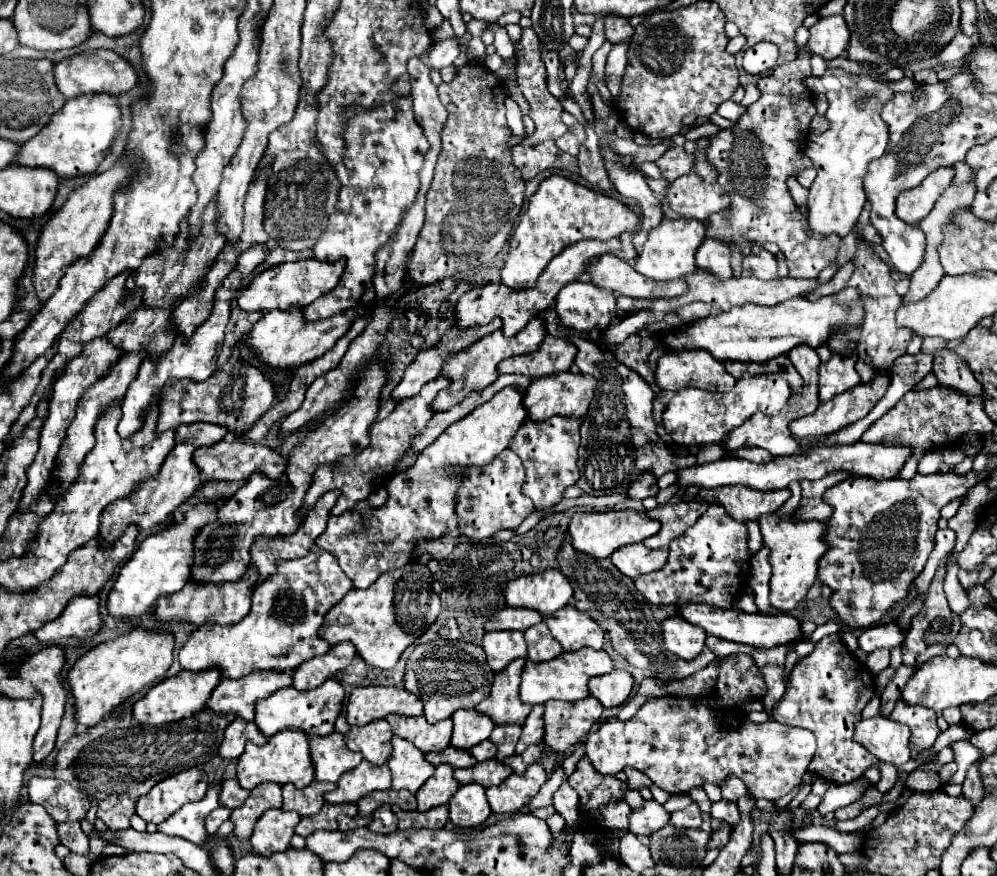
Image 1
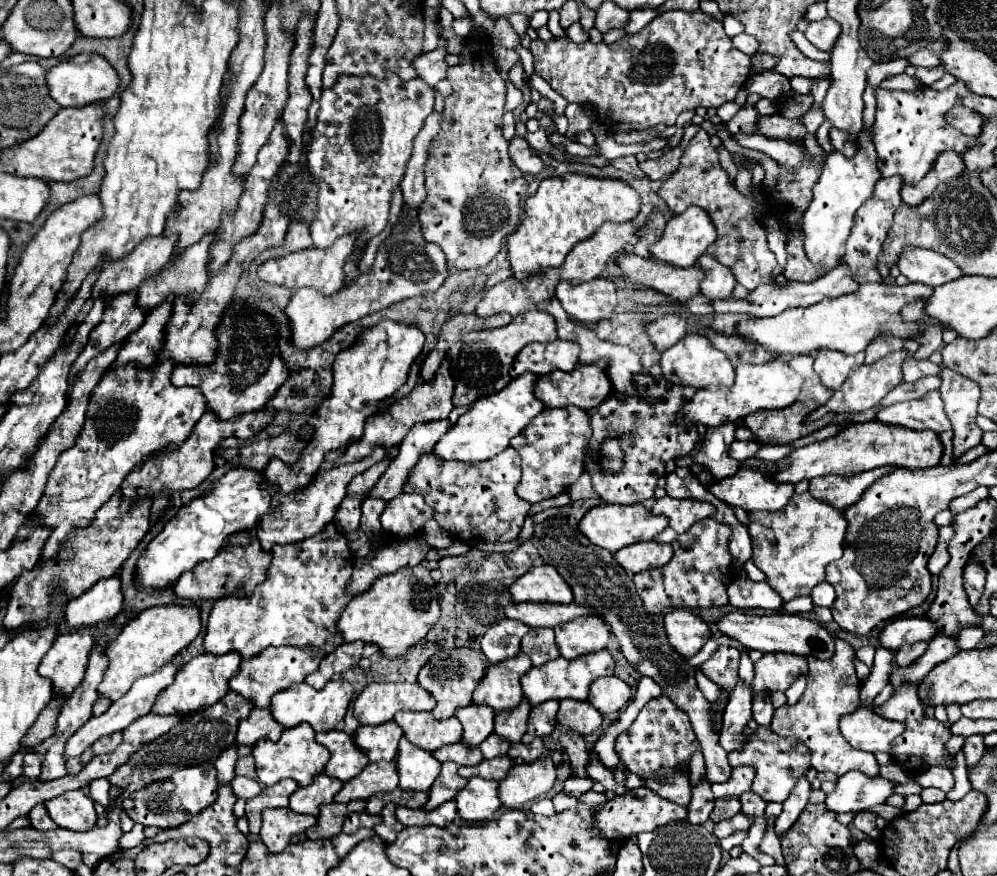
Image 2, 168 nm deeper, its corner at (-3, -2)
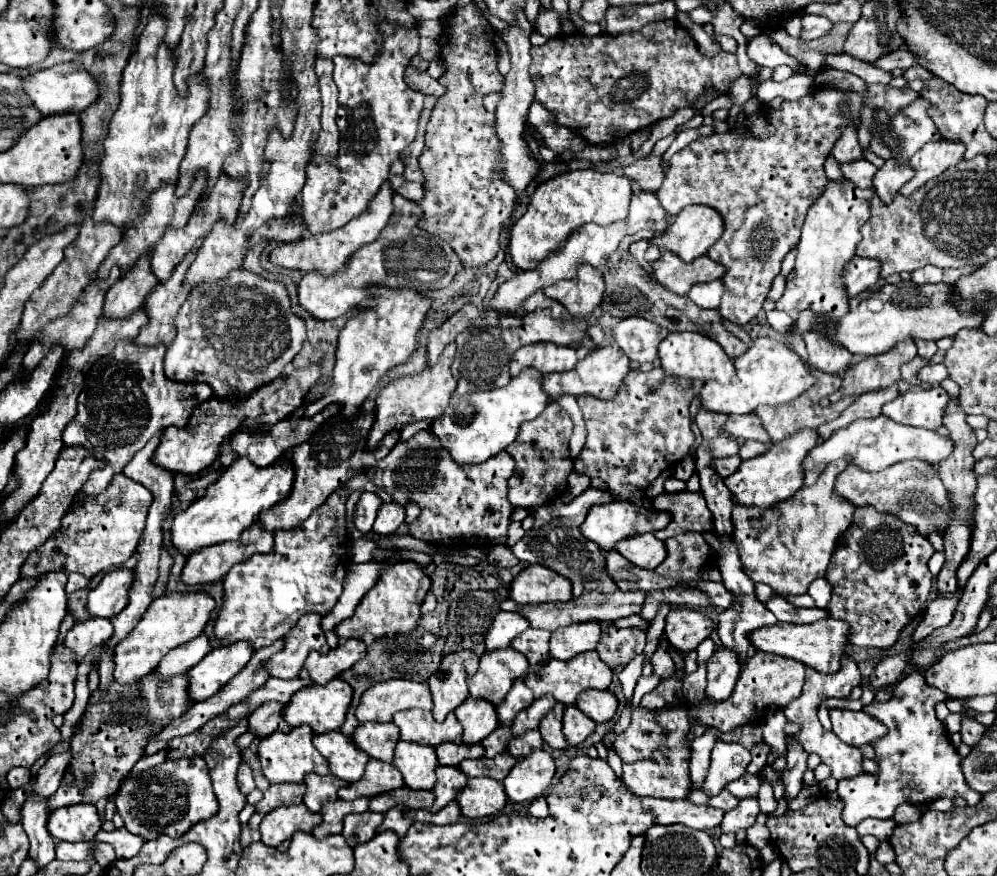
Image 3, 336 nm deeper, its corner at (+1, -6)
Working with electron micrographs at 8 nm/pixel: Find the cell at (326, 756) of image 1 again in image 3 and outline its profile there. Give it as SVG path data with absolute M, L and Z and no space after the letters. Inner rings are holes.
M339 730L317 734L313 736L313 746L327 758L333 776L345 782L357 782L363 776L369 756L363 750L357 750L349 736L341 734Z

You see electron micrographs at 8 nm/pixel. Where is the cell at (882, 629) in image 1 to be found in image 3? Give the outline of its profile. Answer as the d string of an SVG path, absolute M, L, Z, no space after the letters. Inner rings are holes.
M957 590L957 594L949 594L949 598L939 596L935 602L931 602L925 610L925 614L921 616L915 632L913 632L913 642L921 642L923 638L927 638L933 630L947 626L953 618L953 606L957 606L957 598L961 596L961 592Z

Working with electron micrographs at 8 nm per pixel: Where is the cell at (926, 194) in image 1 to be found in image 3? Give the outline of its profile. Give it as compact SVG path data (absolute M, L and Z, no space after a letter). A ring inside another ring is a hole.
M949 140L931 142L929 146L923 146L909 160L909 166L915 170L915 176L899 190L899 194L909 196L917 192L927 180L937 178L947 168L959 164L963 160L963 152L965 146L961 146L961 142L949 142Z

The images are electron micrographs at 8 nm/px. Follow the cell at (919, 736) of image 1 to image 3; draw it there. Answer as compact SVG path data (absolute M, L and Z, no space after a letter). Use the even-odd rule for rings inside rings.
M911 672L893 684L893 696L887 702L871 702L863 712L871 714L889 728L885 738L879 738L871 746L877 752L879 774L859 774L853 778L839 780L837 794L843 800L843 822L857 826L865 818L891 818L895 808L903 802L909 804L931 804L937 798L963 796L969 806L981 800L981 794L965 786L961 772L961 758L951 746L947 728L935 716L935 704L945 702L947 696L941 690L929 686L923 674Z

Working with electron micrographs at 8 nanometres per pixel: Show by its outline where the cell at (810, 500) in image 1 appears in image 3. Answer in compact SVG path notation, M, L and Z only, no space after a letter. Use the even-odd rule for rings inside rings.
M905 460L897 462L877 474L857 470L857 466L847 466L835 480L835 492L849 500L853 506L873 506L879 512L893 514L903 522L909 522L921 530L921 534L941 532L945 522L949 522L949 500L945 498L945 486L941 486L939 476L927 462Z

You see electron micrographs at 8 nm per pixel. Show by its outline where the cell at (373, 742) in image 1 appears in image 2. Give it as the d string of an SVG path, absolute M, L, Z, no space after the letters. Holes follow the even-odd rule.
M393 720L379 726L359 726L355 730L355 742L371 762L393 760L401 736L403 730Z

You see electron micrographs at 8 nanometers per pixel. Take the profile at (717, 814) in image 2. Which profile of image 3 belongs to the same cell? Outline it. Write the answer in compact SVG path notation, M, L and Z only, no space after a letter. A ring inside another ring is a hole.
M721 790L721 794L713 796L709 804L715 806L715 808L721 808L723 812L729 812L729 810L733 810L733 808L739 804L739 800L733 798L733 794L729 794L727 790Z

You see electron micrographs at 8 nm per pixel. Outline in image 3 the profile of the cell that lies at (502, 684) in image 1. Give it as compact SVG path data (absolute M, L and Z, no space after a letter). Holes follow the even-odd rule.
M511 648L485 652L481 656L479 670L469 678L469 696L485 698L493 706L499 706L513 682L529 670L527 658Z

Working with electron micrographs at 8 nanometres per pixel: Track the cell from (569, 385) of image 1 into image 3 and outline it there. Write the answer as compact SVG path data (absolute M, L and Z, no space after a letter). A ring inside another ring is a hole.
M617 344L597 348L593 354L587 354L577 362L577 366L565 374L545 374L543 376L543 390L551 400L557 400L565 394L569 396L593 396L599 400L609 400L617 392L619 384L623 382L625 374L629 372L629 358L621 354L621 348Z

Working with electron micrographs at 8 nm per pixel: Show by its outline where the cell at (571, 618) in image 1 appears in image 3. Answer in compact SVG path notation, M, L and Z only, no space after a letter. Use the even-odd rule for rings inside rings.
M581 622L557 628L551 636L551 658L571 660L573 656L595 650L601 638L599 622Z

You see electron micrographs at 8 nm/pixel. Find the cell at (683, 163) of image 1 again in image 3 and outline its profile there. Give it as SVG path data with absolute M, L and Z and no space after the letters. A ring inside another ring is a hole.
M641 158L629 168L625 168L625 176L635 180L641 190L657 192L663 182L663 172L661 172L661 158Z

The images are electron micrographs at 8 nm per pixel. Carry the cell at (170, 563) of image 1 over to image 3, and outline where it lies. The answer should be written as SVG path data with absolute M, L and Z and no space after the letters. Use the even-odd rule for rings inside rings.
M237 458L217 482L207 486L205 494L195 500L187 510L177 512L173 516L171 526L171 542L173 548L179 550L183 556L191 556L193 552L221 544L227 540L237 540L243 530L247 530L261 510L267 510L277 500L289 494L293 484L293 466L285 466L285 462L277 460L267 468L253 466L247 458Z

